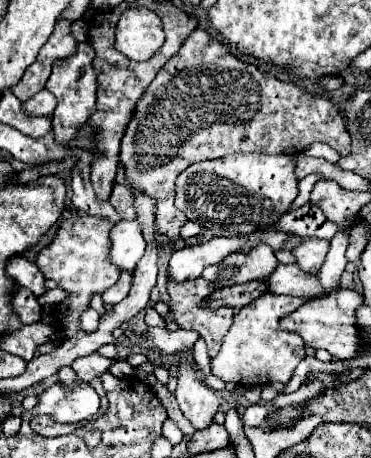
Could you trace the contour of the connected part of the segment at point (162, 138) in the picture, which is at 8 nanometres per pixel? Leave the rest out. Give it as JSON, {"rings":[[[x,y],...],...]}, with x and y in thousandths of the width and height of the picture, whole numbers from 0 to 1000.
{"rings":[[[531,61],[493,92],[488,109],[423,157],[423,170],[402,183],[369,223],[364,249],[326,306],[326,358],[353,410],[407,428],[418,437],[418,485],[434,511],[482,520],[482,498],[504,485],[499,467],[466,450],[472,389],[520,354],[612,341],[628,332],[704,332],[704,336],[795,336],[817,332],[844,310],[881,310],[919,341],[941,336],[941,288],[925,258],[887,218],[827,205],[790,179],[757,179],[741,166],[704,157],[682,140],[660,140],[633,127],[612,96],[596,96],[553,66]]]}

